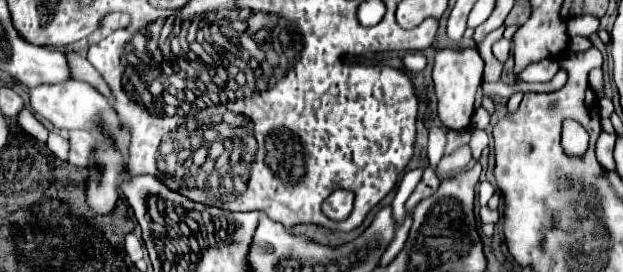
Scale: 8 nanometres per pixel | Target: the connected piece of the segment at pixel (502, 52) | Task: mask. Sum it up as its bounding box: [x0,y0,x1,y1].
[493,38,511,62]

